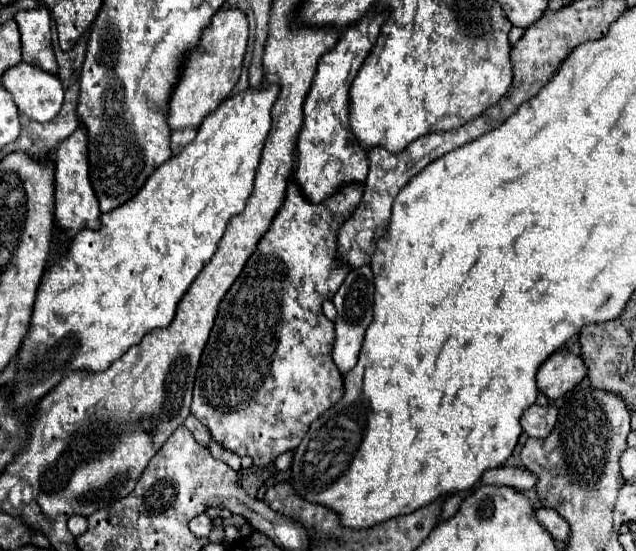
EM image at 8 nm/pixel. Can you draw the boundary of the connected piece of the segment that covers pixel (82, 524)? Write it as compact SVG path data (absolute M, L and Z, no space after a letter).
M73 515L71 519L69 519L69 531L71 531L71 535L81 535L81 533L85 533L85 529L87 529L87 519L85 517L81 517L81 515Z

